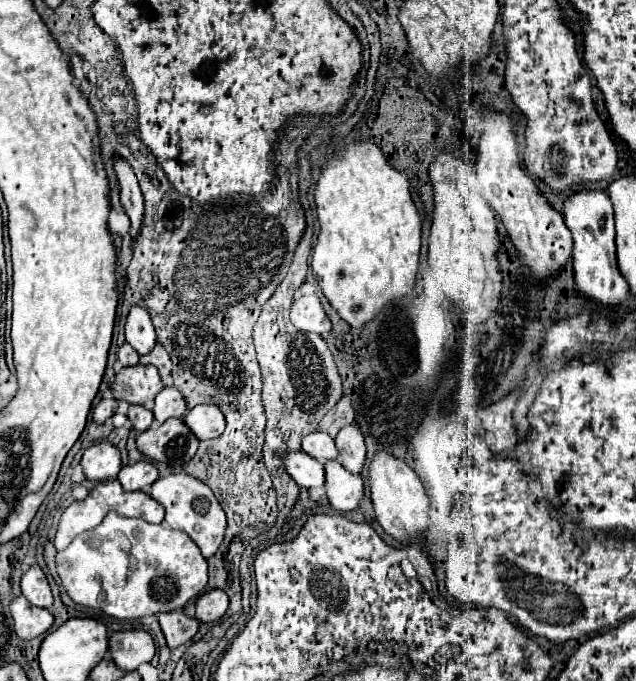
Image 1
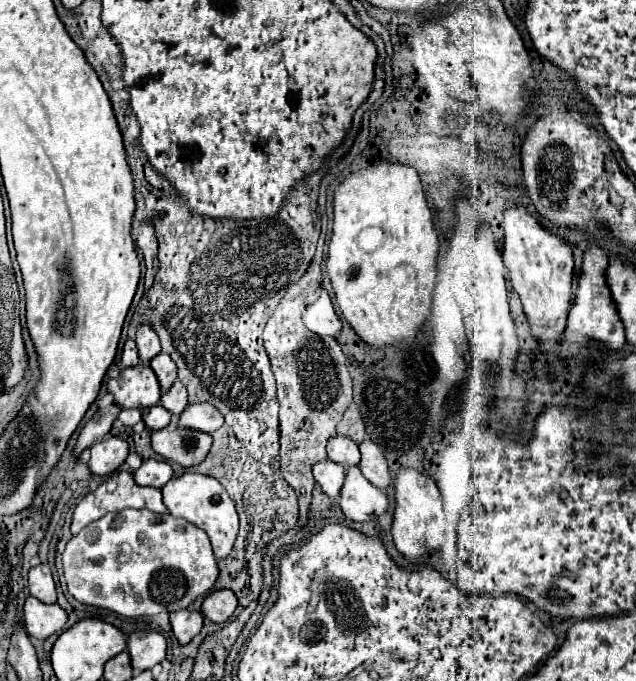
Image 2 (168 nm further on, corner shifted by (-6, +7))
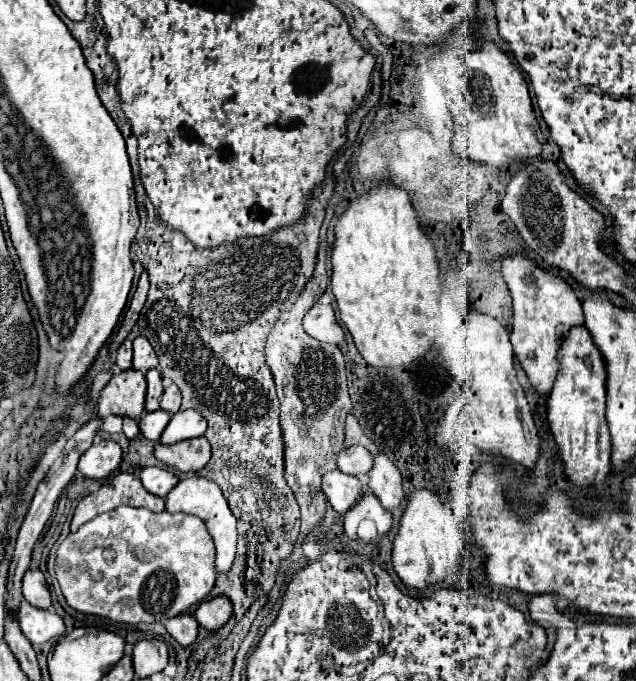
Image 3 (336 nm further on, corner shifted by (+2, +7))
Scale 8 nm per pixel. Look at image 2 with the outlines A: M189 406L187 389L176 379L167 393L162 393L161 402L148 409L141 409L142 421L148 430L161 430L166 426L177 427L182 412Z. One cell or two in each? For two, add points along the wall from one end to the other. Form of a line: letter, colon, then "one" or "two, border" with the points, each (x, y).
A: two, border (158, 403), (170, 415), (168, 422), (170, 425)

